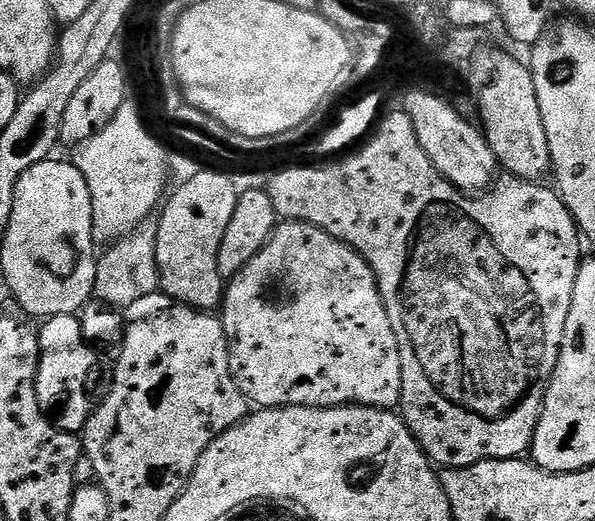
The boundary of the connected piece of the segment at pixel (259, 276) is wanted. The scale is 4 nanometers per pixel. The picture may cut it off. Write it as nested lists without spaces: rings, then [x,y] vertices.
[[[292,221],[278,222],[271,233],[267,245],[243,265],[243,269],[234,279],[228,280],[223,291],[219,308],[219,318],[229,346],[229,368],[235,385],[245,394],[250,404],[258,408],[266,407],[384,407],[393,409],[401,401],[401,362],[399,361],[399,345],[395,341],[395,333],[391,329],[391,321],[387,321],[387,309],[381,300],[373,270],[363,261],[363,257],[355,249],[351,249],[343,241],[331,237],[323,229],[310,223]]]

